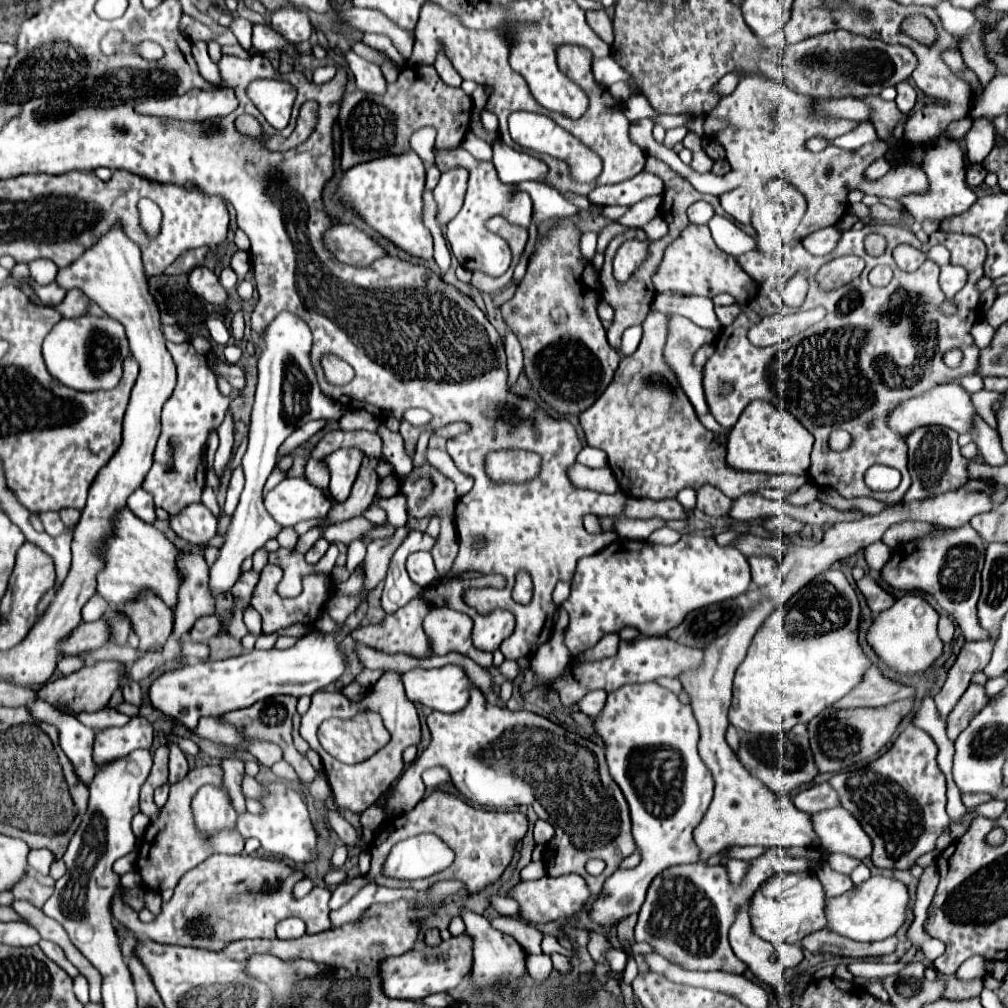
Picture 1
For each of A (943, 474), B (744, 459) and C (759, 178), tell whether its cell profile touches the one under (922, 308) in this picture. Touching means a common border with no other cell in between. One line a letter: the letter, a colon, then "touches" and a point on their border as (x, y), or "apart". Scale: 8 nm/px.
A: touches (907, 468)
B: touches (788, 414)
C: touches (797, 270)

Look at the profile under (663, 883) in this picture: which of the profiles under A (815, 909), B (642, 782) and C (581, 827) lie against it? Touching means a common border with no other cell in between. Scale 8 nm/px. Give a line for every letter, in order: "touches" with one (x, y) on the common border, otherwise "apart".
A: touches (775, 874)
B: touches (659, 874)
C: apart

